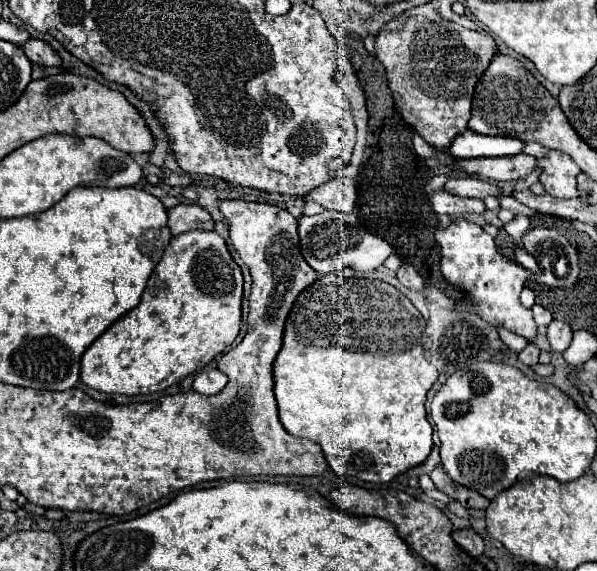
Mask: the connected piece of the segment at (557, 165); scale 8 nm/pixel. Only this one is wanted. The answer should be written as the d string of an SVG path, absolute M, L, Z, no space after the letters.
M525 142L524 154L534 156L540 168L540 182L544 190L554 198L576 198L576 176L580 168L576 162L558 150L548 150L538 142Z

